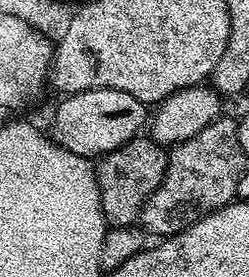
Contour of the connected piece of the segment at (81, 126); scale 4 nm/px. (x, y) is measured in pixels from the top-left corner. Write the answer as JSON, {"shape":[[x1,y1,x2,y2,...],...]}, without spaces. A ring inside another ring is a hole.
{"shape":[[117,89,85,90,61,99,51,119,50,138,69,153,88,157,102,157,115,148,136,138,149,119,148,108,137,97]]}

